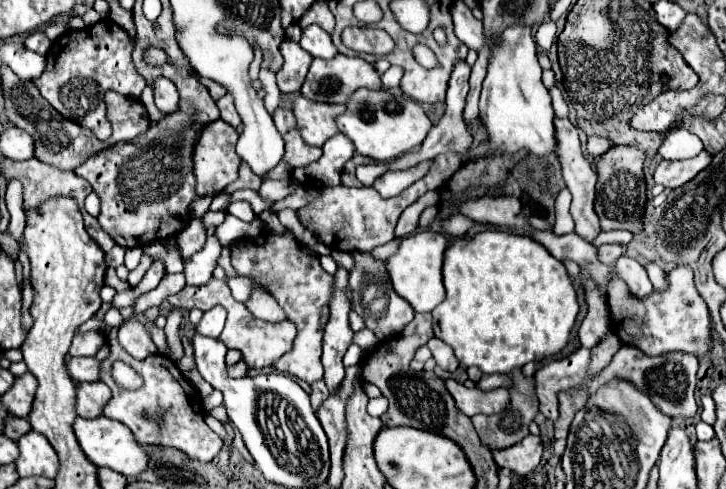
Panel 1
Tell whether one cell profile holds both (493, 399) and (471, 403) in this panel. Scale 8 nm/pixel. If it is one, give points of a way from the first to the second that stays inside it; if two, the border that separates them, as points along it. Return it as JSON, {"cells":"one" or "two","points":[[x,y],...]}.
{"cells":"one","points":[[482,401]]}

